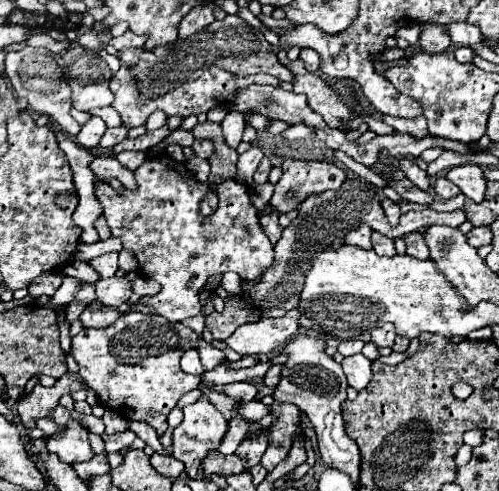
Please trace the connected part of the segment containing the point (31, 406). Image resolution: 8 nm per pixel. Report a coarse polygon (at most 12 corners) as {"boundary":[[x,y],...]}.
{"boundary":[[69,373],[53,387],[37,385],[17,403],[19,421],[33,429],[49,417],[61,395],[83,387]]}

